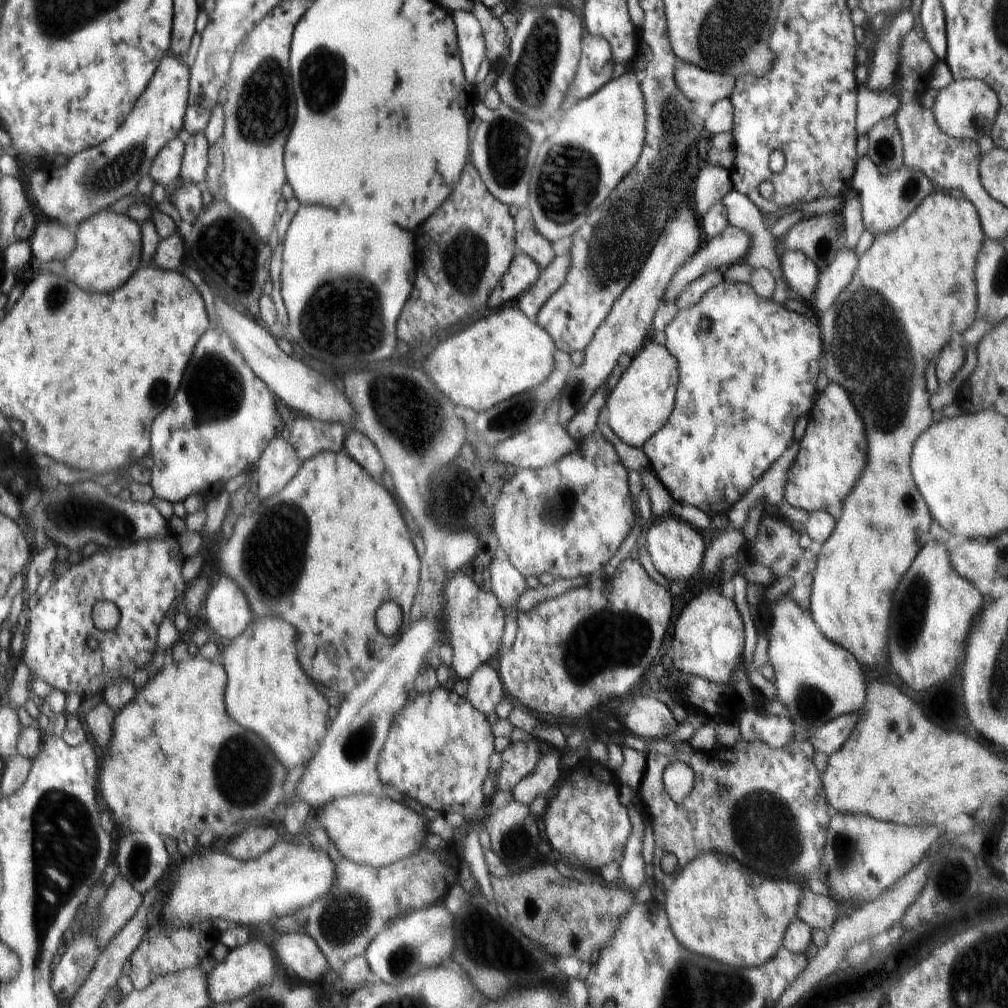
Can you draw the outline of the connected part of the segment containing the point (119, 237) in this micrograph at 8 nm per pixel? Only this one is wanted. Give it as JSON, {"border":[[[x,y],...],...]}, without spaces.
{"border":[[[102,210],[101,214],[94,214],[93,218],[80,222],[74,229],[74,238],[74,252],[63,261],[64,276],[74,286],[82,286],[82,290],[112,292],[143,265],[144,236],[141,226],[126,215]]]}

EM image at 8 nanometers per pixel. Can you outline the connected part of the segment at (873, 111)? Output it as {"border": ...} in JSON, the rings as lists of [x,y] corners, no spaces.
{"border":[[[865,84],[858,85],[858,90],[855,120],[857,138],[867,136],[869,130],[882,119],[894,117],[899,107],[895,84],[890,90],[881,93],[872,92]]]}

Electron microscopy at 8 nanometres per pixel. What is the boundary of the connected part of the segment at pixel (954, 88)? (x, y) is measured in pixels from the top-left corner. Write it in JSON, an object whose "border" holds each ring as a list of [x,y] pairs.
{"border":[[[958,79],[938,91],[932,112],[940,129],[957,139],[977,140],[991,134],[996,115],[999,111],[999,98],[987,82],[976,79]]]}

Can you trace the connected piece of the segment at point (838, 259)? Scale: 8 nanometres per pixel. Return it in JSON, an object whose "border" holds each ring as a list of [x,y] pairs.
{"border":[[[846,246],[838,250],[832,262],[818,274],[818,290],[811,306],[826,312],[850,284],[857,264],[858,258],[854,251],[849,251]]]}

